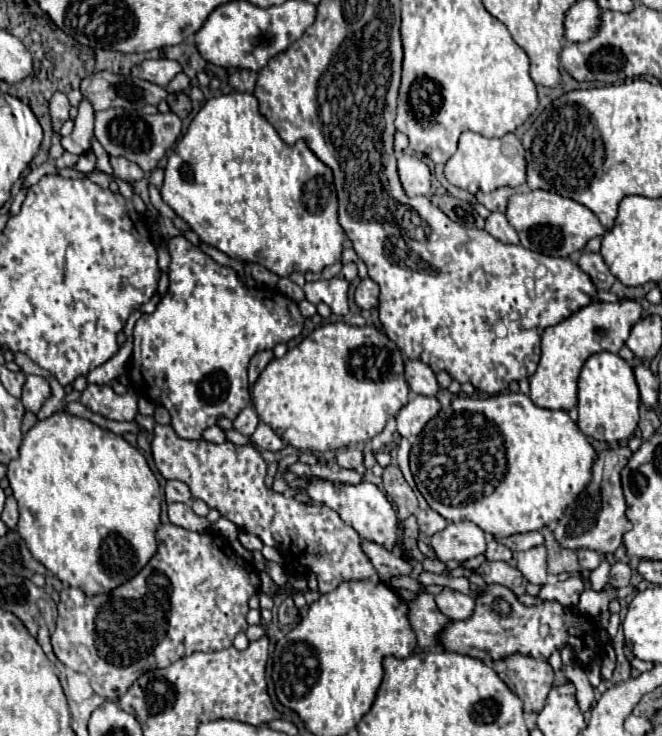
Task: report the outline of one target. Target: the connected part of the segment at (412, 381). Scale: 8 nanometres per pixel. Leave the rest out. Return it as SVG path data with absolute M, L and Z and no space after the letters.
M405 360L405 380L413 394L435 396L439 392L439 384L435 380L433 370L427 364L417 360Z

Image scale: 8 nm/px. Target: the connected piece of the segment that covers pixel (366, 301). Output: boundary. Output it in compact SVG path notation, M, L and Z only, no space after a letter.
M363 278L355 288L355 304L359 308L375 308L379 296L379 286L371 278Z

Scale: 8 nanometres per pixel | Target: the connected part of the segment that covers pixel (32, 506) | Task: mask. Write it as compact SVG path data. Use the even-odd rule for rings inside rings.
M55 412L23 436L19 458L9 462L7 478L19 502L17 532L33 558L55 578L81 588L87 596L105 594L125 584L157 552L155 532L161 512L161 488L145 456L123 436L103 430L89 420Z

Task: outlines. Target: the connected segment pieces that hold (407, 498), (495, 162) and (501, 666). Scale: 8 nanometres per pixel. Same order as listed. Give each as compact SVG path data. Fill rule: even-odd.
M387 466L381 480L383 480L385 494L397 508L397 546L403 548L403 520L417 514L417 510L419 510L417 496L411 490L411 486L405 482L405 478L397 466Z
M463 132L457 152L445 164L445 178L463 190L475 194L477 190L491 192L499 186L519 188L525 184L525 150L517 134L505 134L503 138L485 138L475 132Z
M513 654L505 660L493 662L493 670L509 686L509 690L523 700L527 714L539 714L553 684L553 670L549 662L537 662L535 658Z

